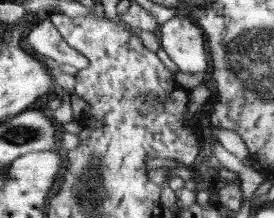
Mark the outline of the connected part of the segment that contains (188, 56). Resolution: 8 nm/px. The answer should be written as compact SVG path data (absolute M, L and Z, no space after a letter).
M173 17L157 27L159 45L178 66L180 72L210 71L209 53L204 49L204 35L190 17Z

